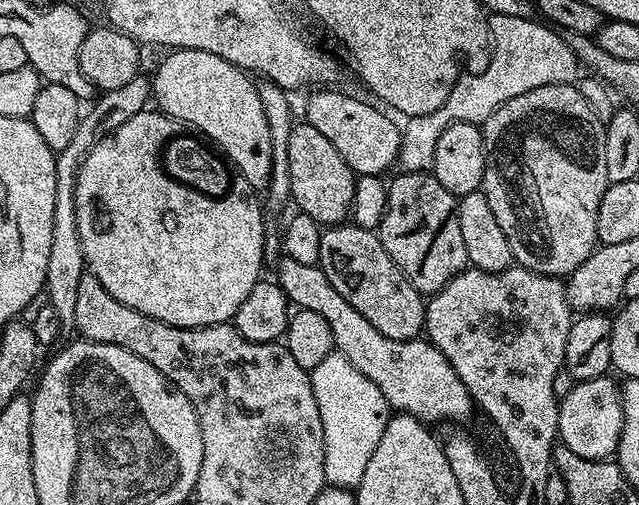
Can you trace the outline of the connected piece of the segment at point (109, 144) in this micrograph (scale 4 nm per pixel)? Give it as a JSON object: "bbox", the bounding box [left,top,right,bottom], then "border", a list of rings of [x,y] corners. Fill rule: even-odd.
{"bbox":[74,110,268,328],"border":[[[147,110],[136,114],[136,118],[128,118],[128,122],[124,122],[124,126],[120,126],[114,135],[106,136],[100,142],[96,142],[96,146],[92,146],[92,150],[86,155],[78,171],[74,187],[74,201],[76,202],[74,213],[76,214],[76,230],[80,234],[80,246],[84,250],[89,275],[94,276],[96,282],[100,282],[100,286],[104,286],[104,290],[108,290],[108,294],[116,298],[116,302],[124,306],[132,306],[132,310],[148,318],[156,318],[160,322],[177,328],[203,328],[233,321],[236,310],[240,310],[240,302],[244,302],[244,298],[248,298],[248,290],[256,286],[256,282],[263,275],[262,264],[264,265],[268,229],[262,221],[263,201],[259,193],[251,188],[249,182],[242,176],[235,175],[230,191],[225,196],[216,197],[197,192],[195,188],[174,180],[162,169],[160,150],[165,148],[171,138],[176,135],[176,129],[180,123],[181,121],[172,120],[167,112]]]}

